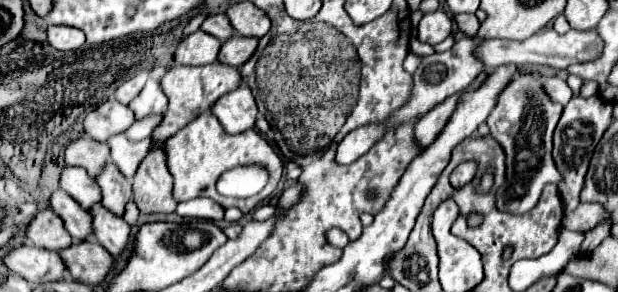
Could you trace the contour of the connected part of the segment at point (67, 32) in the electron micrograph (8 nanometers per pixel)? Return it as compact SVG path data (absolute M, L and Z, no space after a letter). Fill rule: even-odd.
M48 27L48 43L60 51L72 51L84 45L84 33L76 27Z

